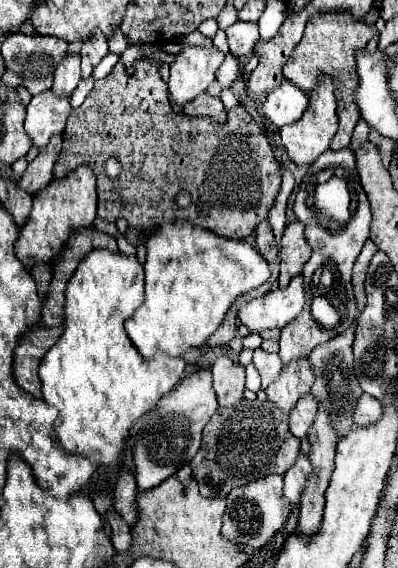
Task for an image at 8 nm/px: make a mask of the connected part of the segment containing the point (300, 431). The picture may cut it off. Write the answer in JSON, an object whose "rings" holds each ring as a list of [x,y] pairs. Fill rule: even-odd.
{"rings":[[[307,393],[305,397],[299,399],[299,403],[295,405],[295,409],[289,415],[289,431],[297,439],[303,439],[315,419],[315,413],[317,413],[317,399],[313,393]]]}

